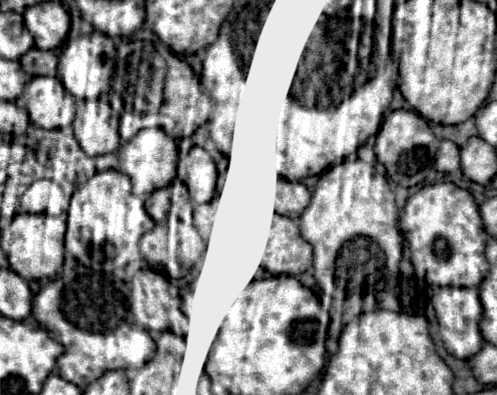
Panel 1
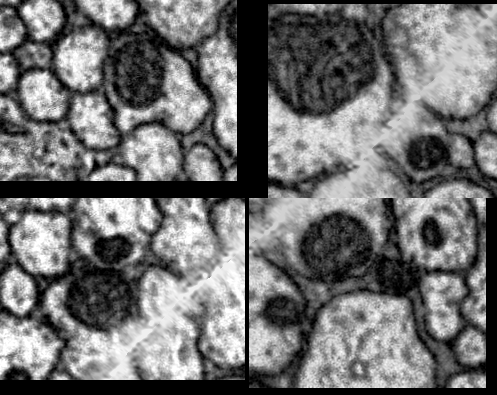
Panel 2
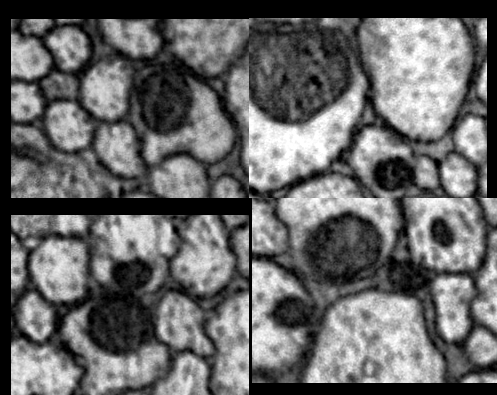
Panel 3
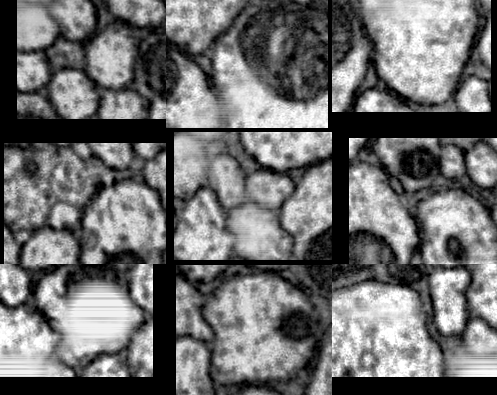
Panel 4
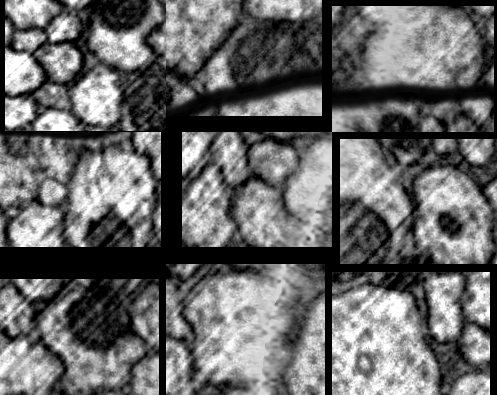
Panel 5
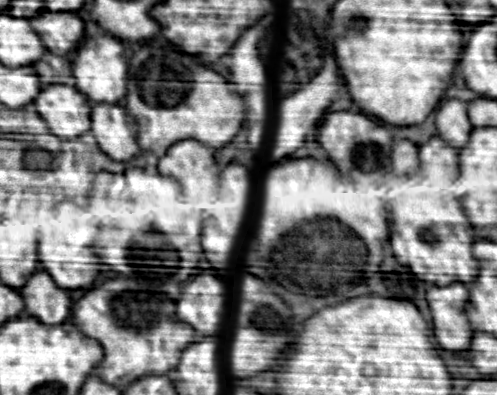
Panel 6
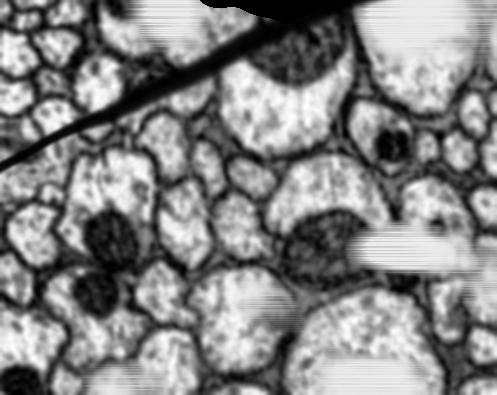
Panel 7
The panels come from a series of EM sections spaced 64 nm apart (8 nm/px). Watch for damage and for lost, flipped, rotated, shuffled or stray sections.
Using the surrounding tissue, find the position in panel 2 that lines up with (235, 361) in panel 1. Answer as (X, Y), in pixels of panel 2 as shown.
(226, 337)

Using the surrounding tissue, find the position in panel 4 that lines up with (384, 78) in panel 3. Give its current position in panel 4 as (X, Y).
(387, 40)

